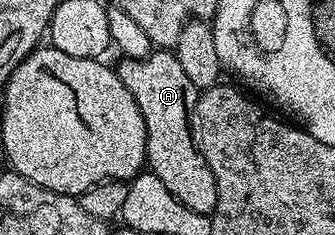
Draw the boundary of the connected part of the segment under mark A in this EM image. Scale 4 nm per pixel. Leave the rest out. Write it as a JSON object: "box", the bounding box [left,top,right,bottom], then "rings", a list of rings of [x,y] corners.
{"box":[115,50,218,216],"rings":[[[153,50],[146,56],[136,59],[124,58],[115,65],[116,73],[122,78],[124,85],[134,94],[138,102],[138,110],[142,110],[142,122],[146,122],[146,150],[148,151],[147,167],[158,178],[162,178],[162,186],[182,202],[182,206],[190,206],[203,216],[211,216],[218,202],[218,190],[214,182],[214,174],[200,152],[200,146],[192,135],[192,112],[196,108],[198,89],[190,78],[186,78],[181,64],[175,54],[168,50]]]}

